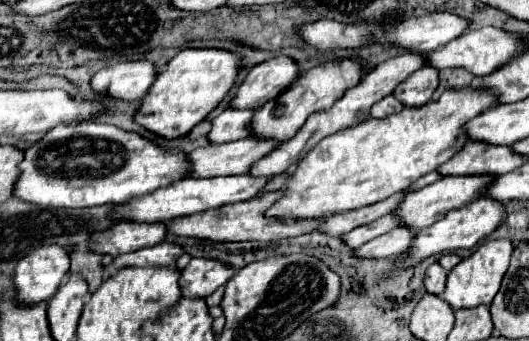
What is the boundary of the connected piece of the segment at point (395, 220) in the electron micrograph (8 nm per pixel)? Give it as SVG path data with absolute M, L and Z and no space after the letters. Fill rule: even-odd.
M389 213L389 215L383 215L383 219L375 219L375 223L367 223L363 227L355 227L353 231L345 233L343 241L349 247L359 247L359 245L363 245L363 243L367 243L367 241L371 241L371 239L375 239L375 237L379 237L379 235L391 231L391 229L395 229L399 223L401 223L399 215Z

